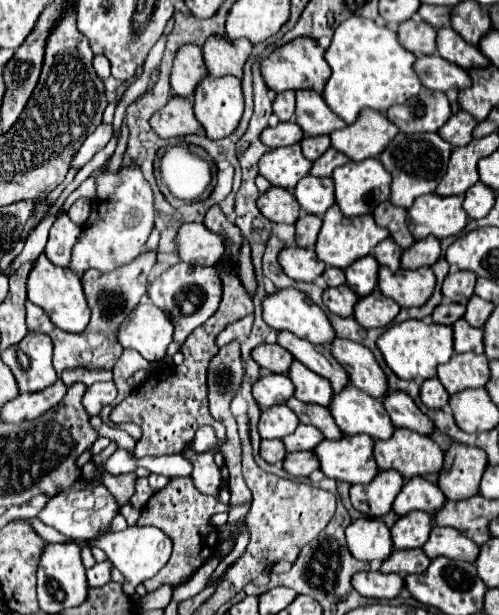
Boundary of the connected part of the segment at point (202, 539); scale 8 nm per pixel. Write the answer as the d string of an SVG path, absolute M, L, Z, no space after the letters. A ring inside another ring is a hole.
M189 478L171 480L161 492L155 492L147 500L137 524L139 526L157 526L173 540L173 554L171 554L169 562L153 578L143 582L147 592L153 592L161 584L181 584L201 564L205 564L209 560L209 556L215 552L215 544L217 544L217 530L211 528L209 518L217 512L227 512L227 510L229 510L229 504L221 504L215 496L201 494ZM207 500L209 500L209 508L207 508Z

